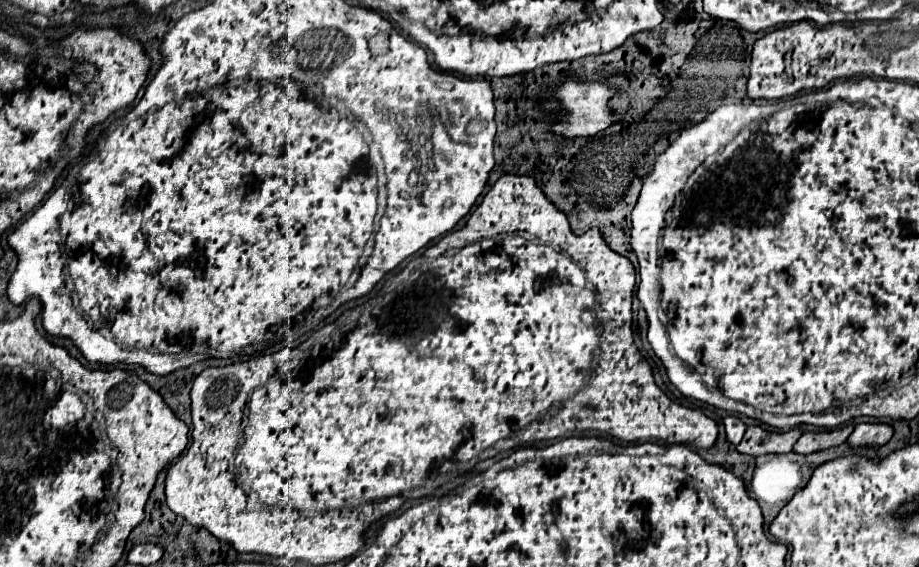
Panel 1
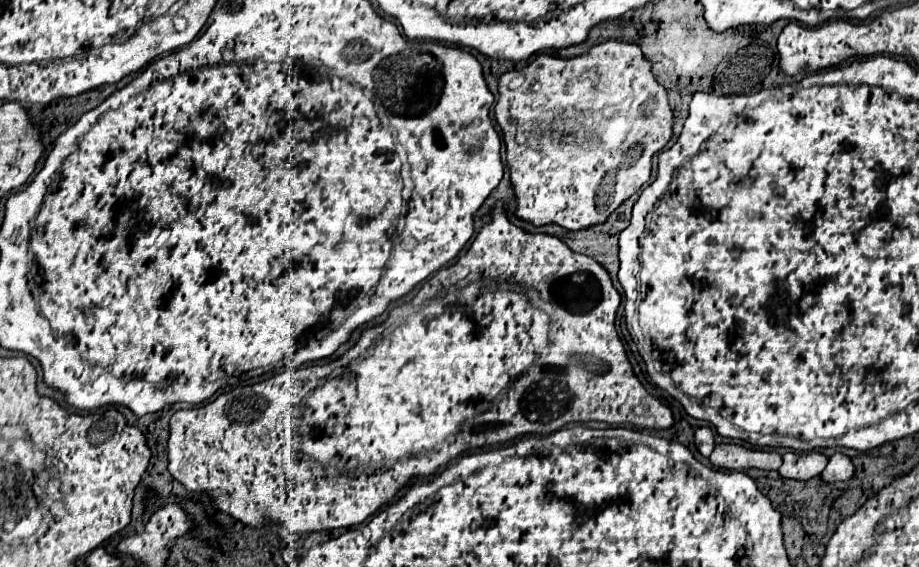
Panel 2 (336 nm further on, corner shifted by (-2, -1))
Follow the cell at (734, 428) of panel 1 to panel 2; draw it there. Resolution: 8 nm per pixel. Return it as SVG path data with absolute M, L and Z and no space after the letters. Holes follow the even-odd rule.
M708 427L694 429L694 445L696 445L696 449L698 449L700 455L710 457L710 453L714 449L714 433Z

